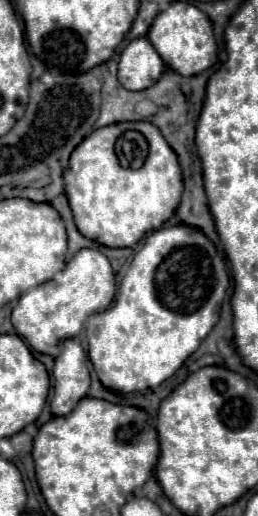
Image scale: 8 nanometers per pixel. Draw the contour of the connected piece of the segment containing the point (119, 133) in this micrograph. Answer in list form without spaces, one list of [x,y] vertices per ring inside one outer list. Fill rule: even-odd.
[[[135,121],[135,123],[113,123],[113,125],[107,125],[107,127],[101,127],[101,129],[95,129],[89,137],[85,137],[73,151],[71,159],[69,159],[69,167],[65,169],[63,173],[63,179],[65,179],[65,193],[67,193],[67,199],[69,199],[69,205],[71,205],[71,211],[73,211],[73,219],[75,219],[75,225],[77,229],[81,231],[81,235],[85,235],[87,239],[99,243],[99,245],[105,245],[105,247],[133,247],[135,243],[139,243],[139,239],[149,233],[149,231],[155,231],[159,229],[171,215],[173,211],[177,209],[179,201],[181,201],[181,193],[183,193],[183,179],[181,179],[181,167],[179,167],[179,161],[177,161],[177,155],[175,151],[167,145],[165,137],[161,135],[161,131],[149,123],[149,121]],[[137,133],[137,143],[135,145],[129,145],[129,149],[121,149],[121,159],[119,159],[119,153],[117,153],[117,141],[119,143],[125,143],[125,141],[133,141],[129,137],[133,137]]]

